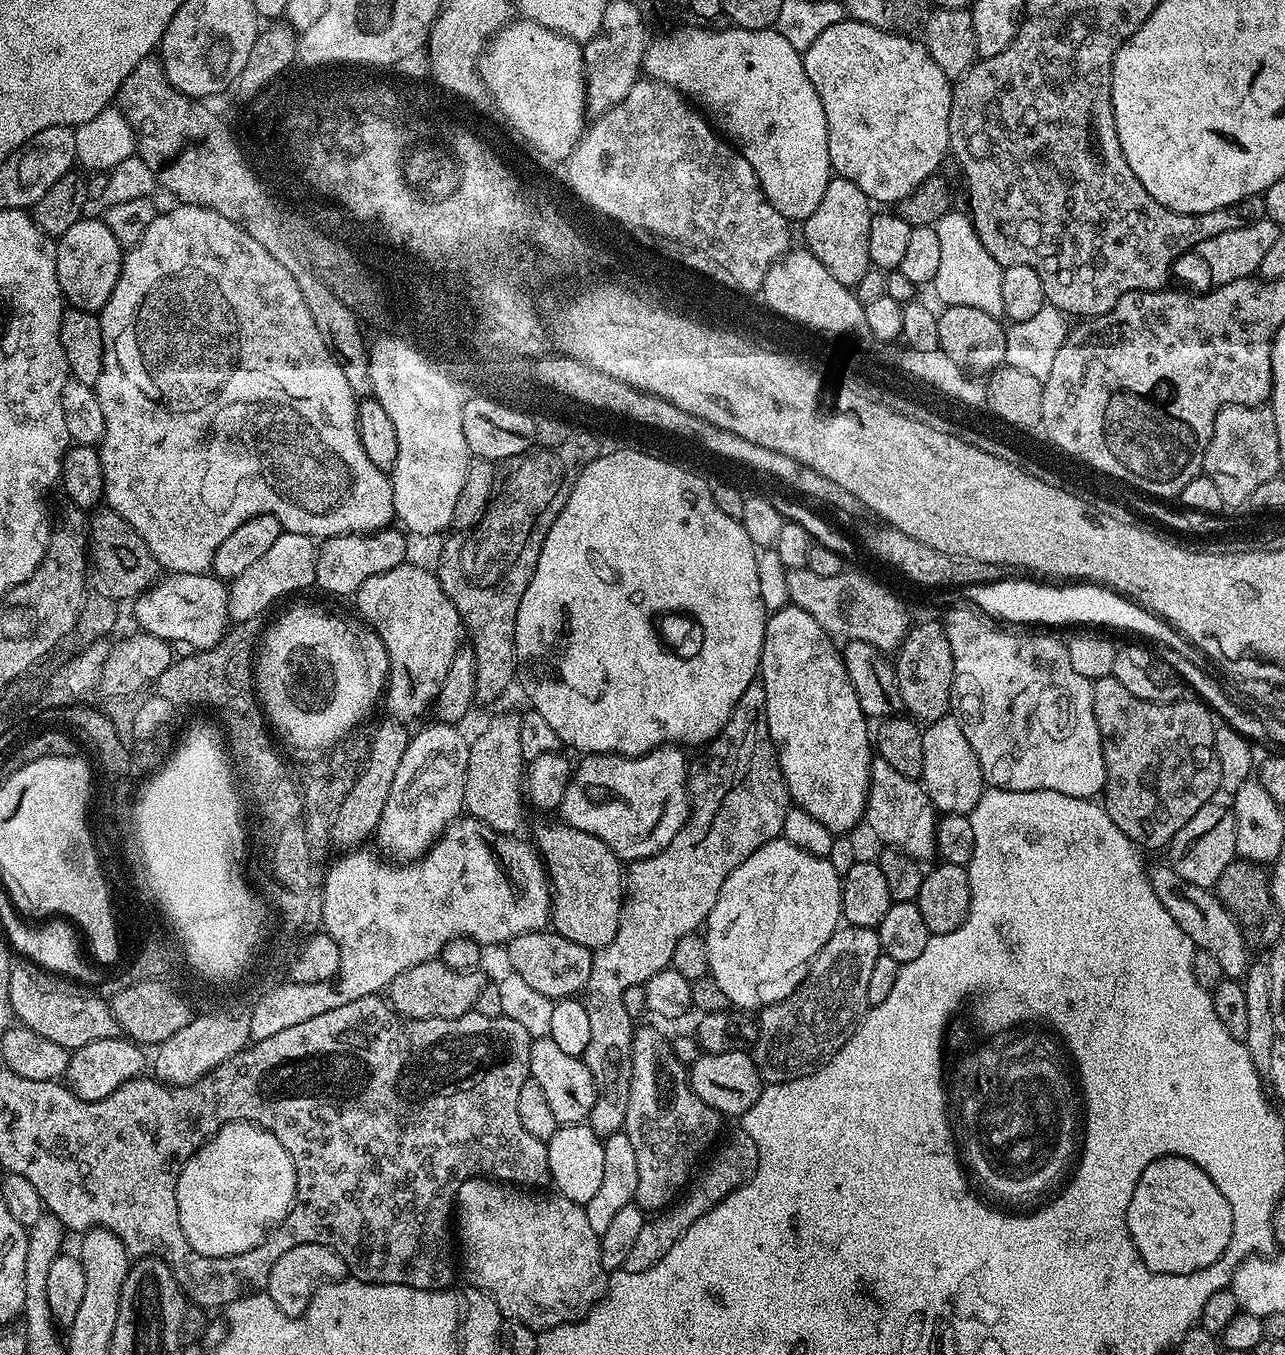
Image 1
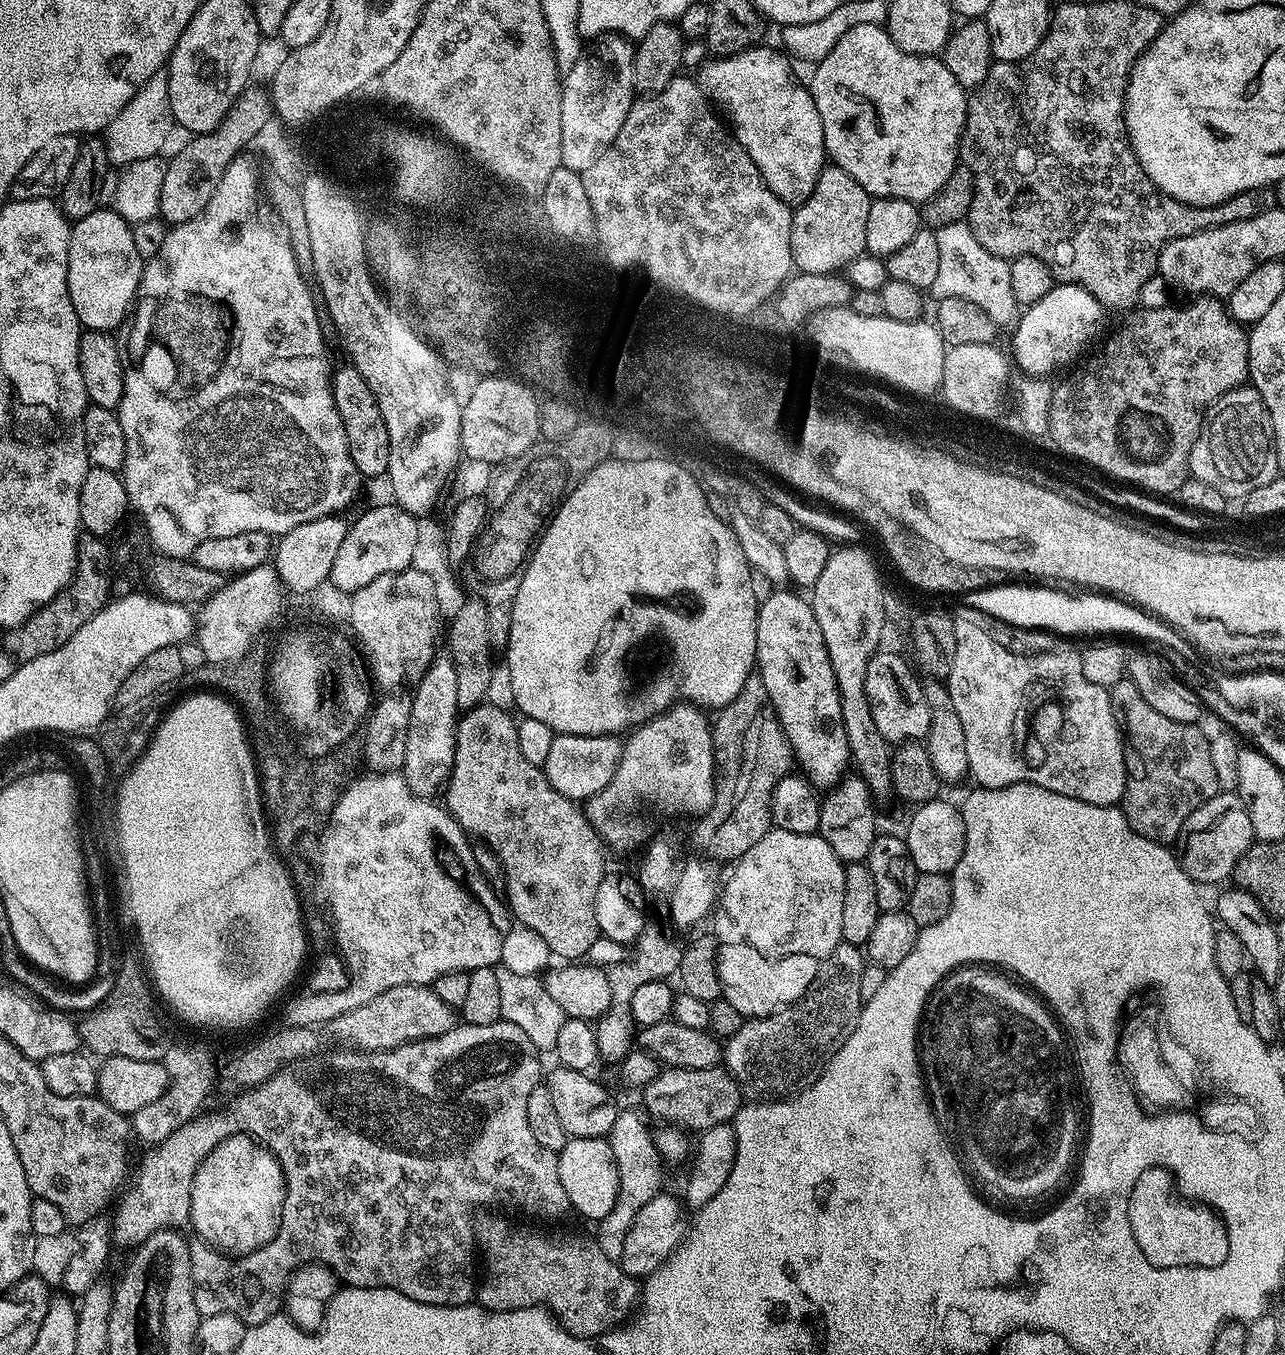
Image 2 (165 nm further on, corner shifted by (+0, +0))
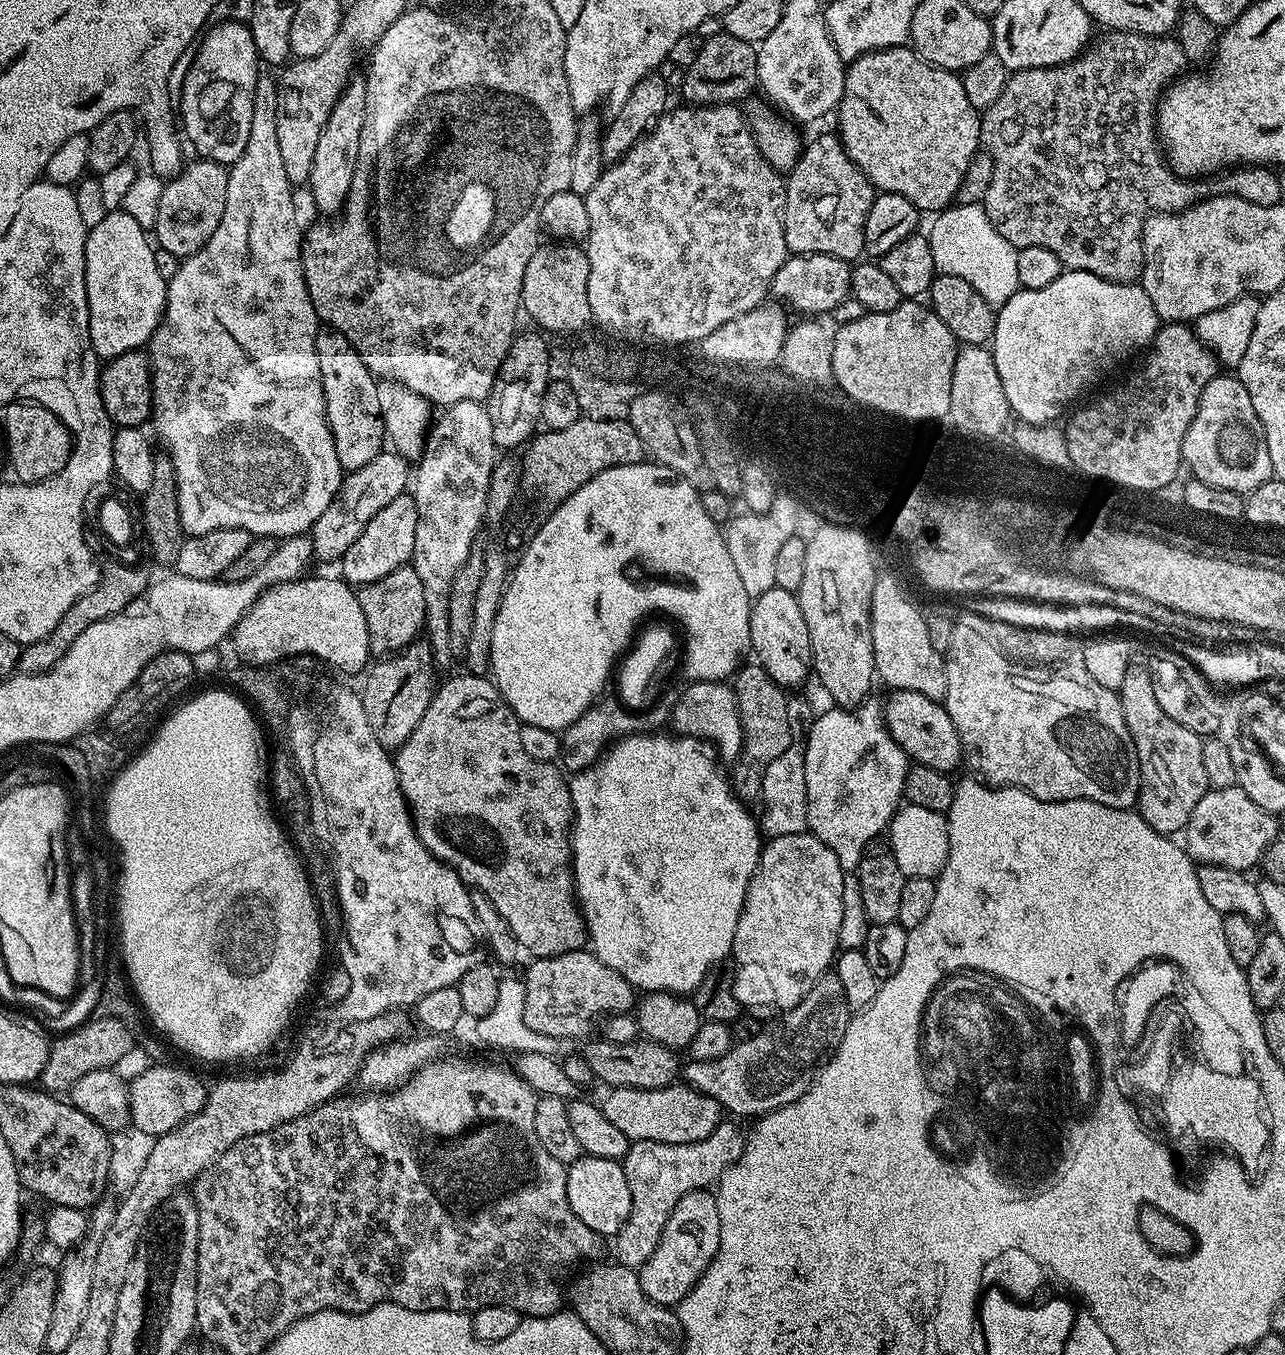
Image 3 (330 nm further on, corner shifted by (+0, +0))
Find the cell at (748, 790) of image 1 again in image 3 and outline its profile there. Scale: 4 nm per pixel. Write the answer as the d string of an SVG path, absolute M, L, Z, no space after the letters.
M758 662L745 663L735 673L734 691L736 707L740 710L740 725L744 731L744 743L739 745L740 757L730 771L730 783L737 793L759 793L766 766L782 754L794 742L790 722L788 721L788 701L785 689L781 688L766 674L766 670Z

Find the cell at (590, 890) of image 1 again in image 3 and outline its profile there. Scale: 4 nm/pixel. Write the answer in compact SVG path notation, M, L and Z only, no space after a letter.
M463 674L464 676L452 676L444 685L435 689L432 701L426 706L426 714L422 714L422 722L414 726L414 734L406 738L401 748L395 749L394 763L396 777L400 783L400 789L404 800L412 813L412 823L416 825L418 838L442 863L447 864L460 876L465 884L475 891L486 894L490 902L494 902L494 910L506 918L506 926L518 938L518 942L524 947L525 953L533 957L557 956L567 952L579 952L585 947L588 930L584 927L584 916L580 913L580 905L576 898L576 884L572 880L572 841L570 829L572 827L572 795L568 789L569 781L564 780L565 773L556 764L538 762L526 754L522 746L521 722L512 713L511 706L502 698L495 683L484 674Z

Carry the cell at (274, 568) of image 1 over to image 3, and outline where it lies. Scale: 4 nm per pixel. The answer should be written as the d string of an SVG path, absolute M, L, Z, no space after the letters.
M385 450L378 454L362 470L354 470L343 477L340 492L330 502L330 506L314 522L310 529L312 552L320 560L339 561L354 546L358 534L366 530L370 518L382 510L382 506L390 506L394 498L405 495L410 488L410 468L404 457L399 456L394 450Z

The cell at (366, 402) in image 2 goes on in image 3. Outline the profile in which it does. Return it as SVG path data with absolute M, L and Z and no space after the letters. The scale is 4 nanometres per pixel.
M317 327L316 353L318 370L322 374L326 418L334 438L334 450L338 450L338 462L345 473L362 470L362 466L378 458L378 454L386 448L382 406L378 402L380 384L358 350L350 346L346 334L337 328Z

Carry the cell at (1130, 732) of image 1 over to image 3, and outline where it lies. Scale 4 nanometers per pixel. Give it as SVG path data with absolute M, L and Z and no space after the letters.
M1151 694L1121 695L1120 705L1122 718L1126 718L1126 730L1130 730L1130 738L1136 747L1136 757L1140 763L1140 799L1138 801L1140 817L1155 832L1161 832L1164 836L1171 837L1173 834L1183 833L1188 827L1190 814L1194 814L1194 806L1198 806L1198 802L1202 802L1202 798L1210 790L1206 778L1206 766L1202 766L1204 740L1198 734L1194 734L1194 730L1186 730L1186 726L1174 722L1174 718L1169 718L1166 710L1158 706L1158 698L1154 698Z

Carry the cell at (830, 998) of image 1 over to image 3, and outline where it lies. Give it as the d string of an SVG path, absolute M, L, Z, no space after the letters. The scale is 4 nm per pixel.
M825 974L804 995L802 1002L798 1002L798 1006L783 1013L775 1022L765 1023L760 1032L754 1034L754 1038L733 1043L732 1048L717 1060L692 1060L685 1063L682 1068L683 1083L714 1098L725 1113L733 1112L736 1116L752 1116L751 1118L767 1116L768 1113L802 1098L826 1054L839 1049L842 1038L848 1035L849 1021L850 1009L842 990L842 982L838 982L835 974Z

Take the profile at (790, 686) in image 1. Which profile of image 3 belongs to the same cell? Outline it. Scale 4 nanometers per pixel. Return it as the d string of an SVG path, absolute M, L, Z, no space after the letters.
M775 587L755 597L750 614L750 638L751 651L756 651L755 659L781 688L791 690L795 684L802 683L810 676L810 630L806 630L806 618L802 618L802 606L797 593Z

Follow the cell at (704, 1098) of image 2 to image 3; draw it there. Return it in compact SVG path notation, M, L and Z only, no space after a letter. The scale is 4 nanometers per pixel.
M673 1082L667 1088L613 1088L602 1100L606 1122L622 1130L630 1142L649 1140L663 1144L693 1144L704 1140L722 1123L720 1103L704 1092L683 1082Z

